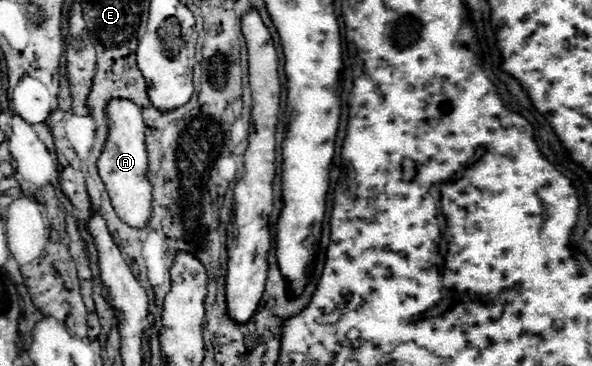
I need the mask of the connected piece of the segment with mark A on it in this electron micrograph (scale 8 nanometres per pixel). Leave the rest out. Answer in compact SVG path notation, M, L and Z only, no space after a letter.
M110 99L106 105L108 121L108 139L104 143L102 155L98 157L98 173L106 185L106 191L112 199L112 207L124 223L130 227L144 227L150 219L150 181L146 177L148 161L144 147L144 121L140 109L130 99Z

